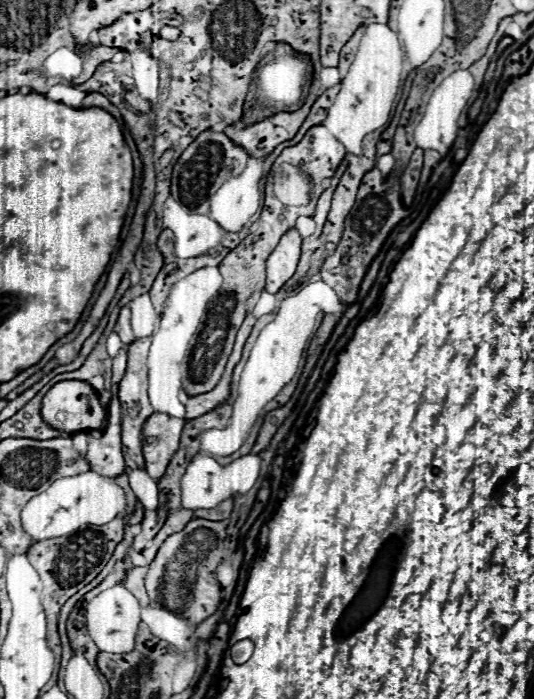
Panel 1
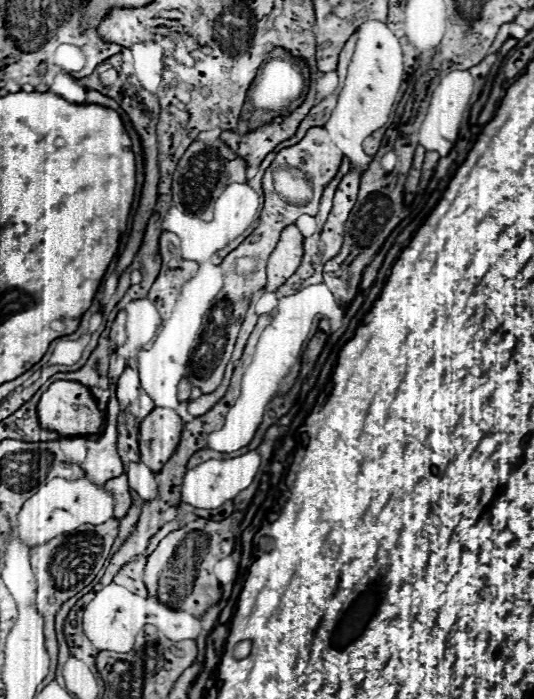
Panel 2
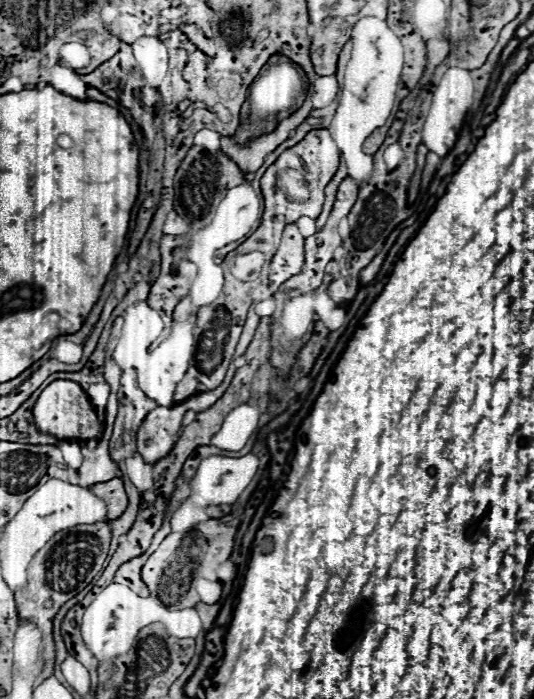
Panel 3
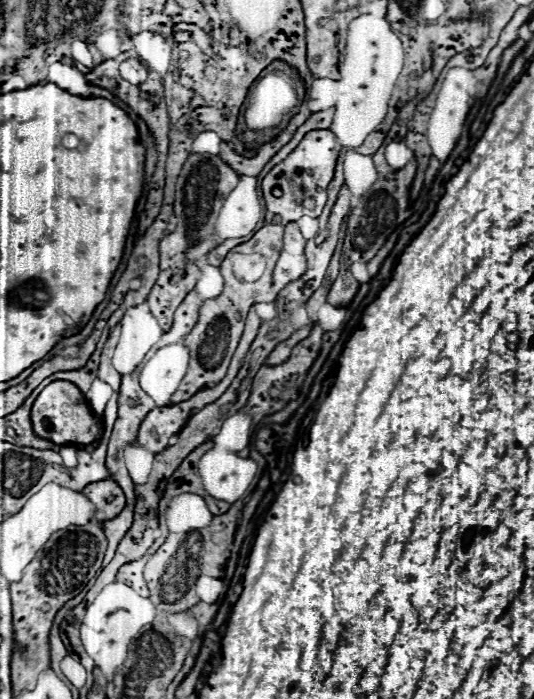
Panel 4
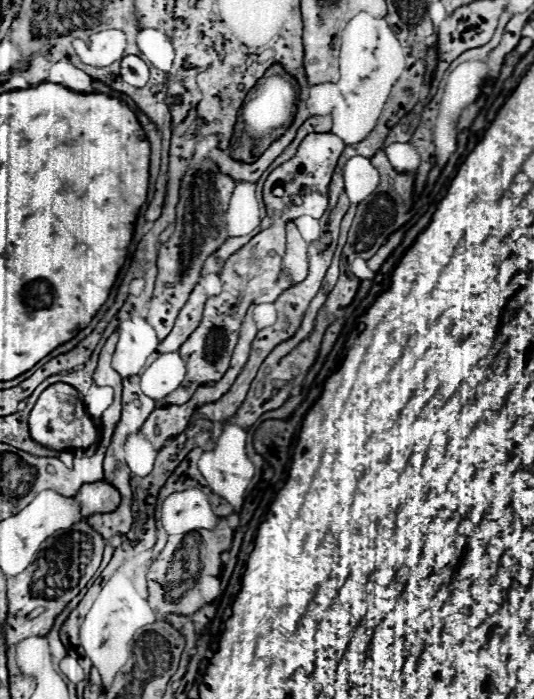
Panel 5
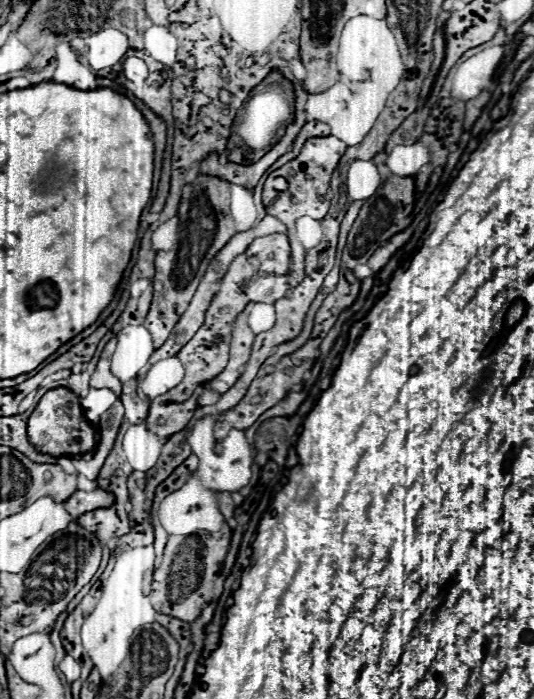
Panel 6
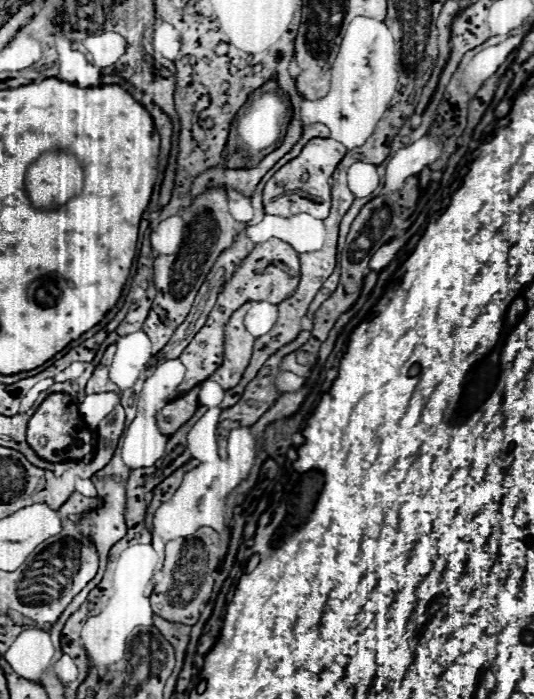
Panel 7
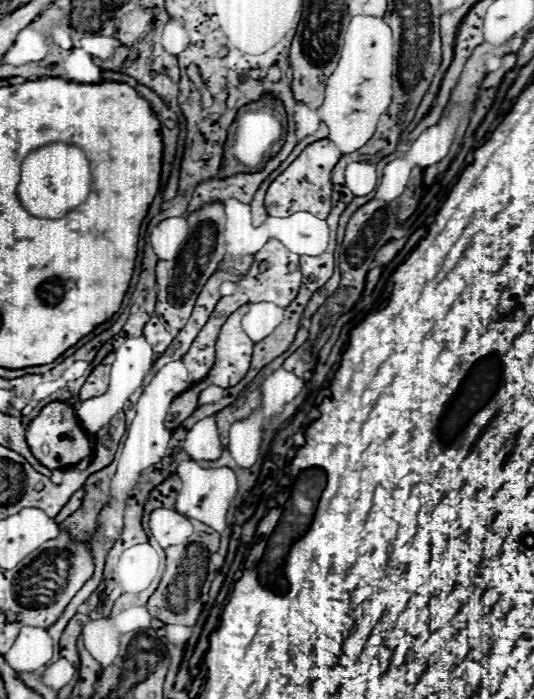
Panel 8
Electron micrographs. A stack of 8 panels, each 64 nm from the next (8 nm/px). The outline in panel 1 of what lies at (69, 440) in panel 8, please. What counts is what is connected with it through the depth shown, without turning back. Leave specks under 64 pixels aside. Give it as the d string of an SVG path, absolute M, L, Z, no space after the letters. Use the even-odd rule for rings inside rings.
M64 380L54 384L42 400L42 418L54 428L64 430L68 434L82 432L82 430L98 430L106 420L106 410L100 406L98 392L82 380Z

